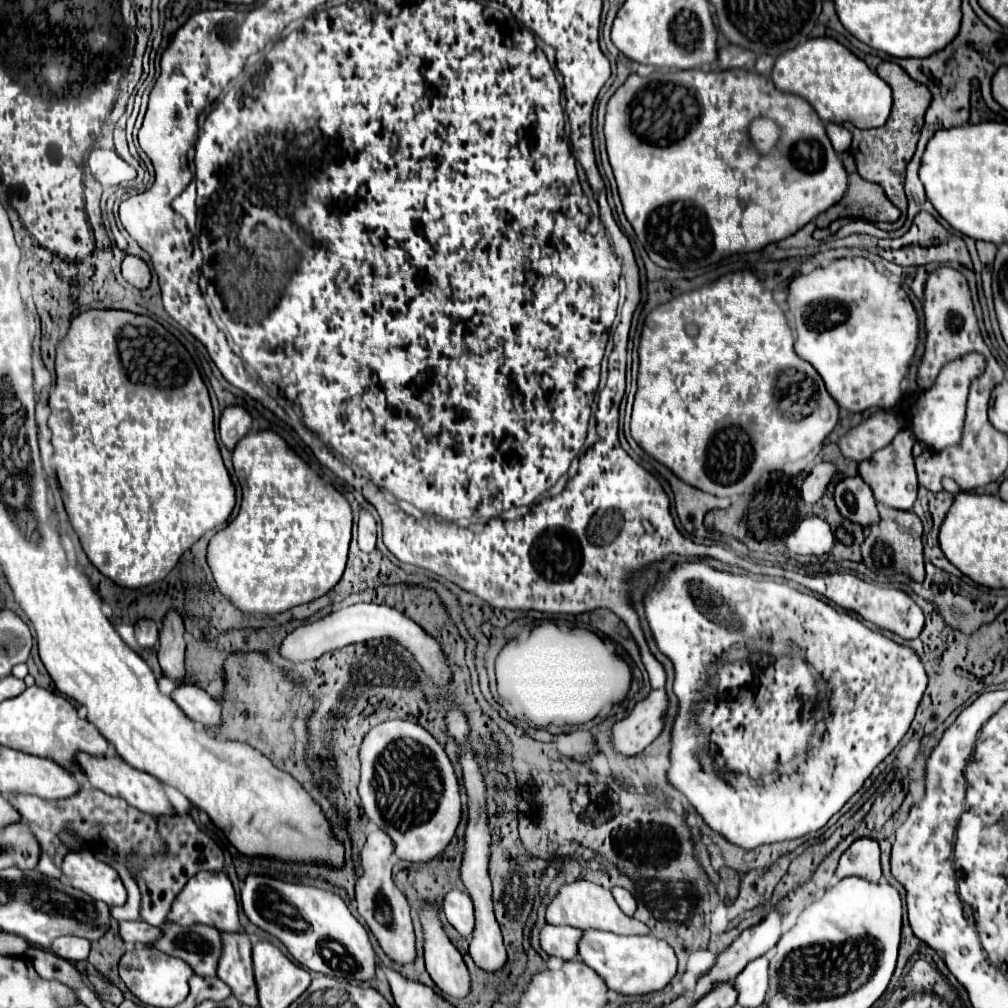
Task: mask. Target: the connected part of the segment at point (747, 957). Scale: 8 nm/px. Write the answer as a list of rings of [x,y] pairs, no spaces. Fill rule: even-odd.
[[[772,911],[754,927],[742,931],[742,935],[718,955],[716,965],[696,985],[696,999],[706,995],[718,981],[734,981],[736,975],[756,957],[776,947],[776,941],[784,933],[784,913]]]

